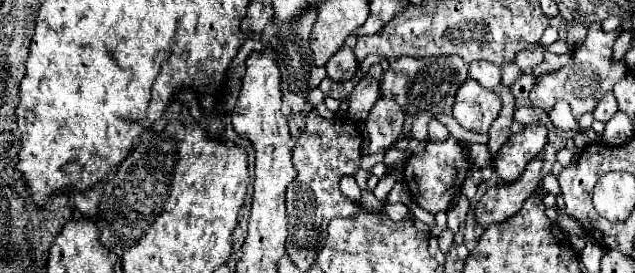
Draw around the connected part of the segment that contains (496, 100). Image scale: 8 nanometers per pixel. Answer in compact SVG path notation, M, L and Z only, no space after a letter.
M475 80L463 82L455 94L453 118L471 132L487 132L501 110L501 98Z

